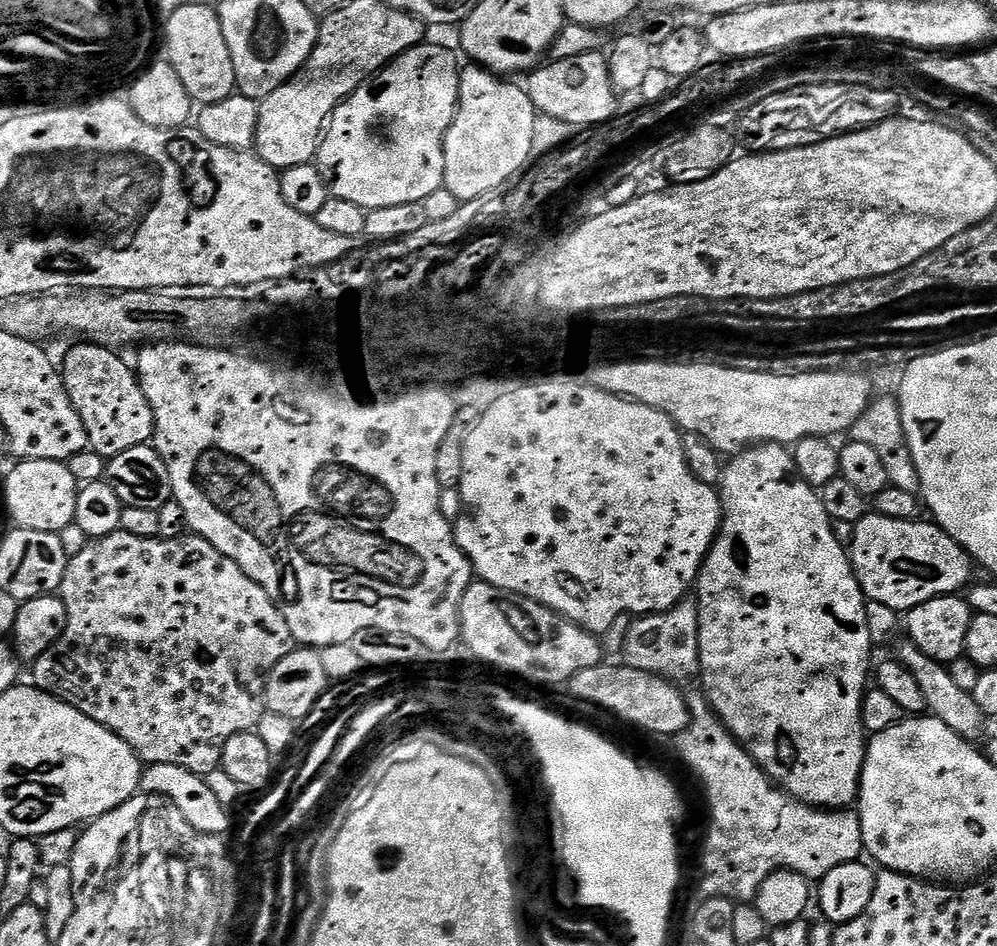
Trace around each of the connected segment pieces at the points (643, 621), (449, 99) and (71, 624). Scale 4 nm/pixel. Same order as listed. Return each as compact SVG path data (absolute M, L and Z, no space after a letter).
M685 598L670 610L638 616L624 636L623 663L634 670L662 676L666 680L696 680L700 674L700 610L697 601Z
M425 42L409 52L401 54L397 60L386 65L384 69L372 77L368 83L356 91L348 99L344 100L332 112L332 119L327 125L326 131L320 142L320 150L316 153L315 165L328 182L331 195L338 198L346 198L346 202L354 202L354 206L362 206L365 210L381 208L382 206L402 206L402 202L428 202L436 191L444 188L444 154L443 146L447 130L456 116L460 98L460 72L461 65L444 48L436 44Z
M117 530L109 536L89 539L82 554L69 559L58 595L66 606L66 630L62 630L62 638L58 638L58 642L54 642L54 646L50 646L50 650L46 650L46 654L42 654L31 665L31 683L46 694L74 706L74 710L86 714L86 718L94 718L94 722L118 734L118 738L125 740L145 765L182 766L182 770L190 770L199 776L210 775L215 768L220 767L224 744L230 742L234 734L255 729L266 711L264 687L270 670L274 670L274 666L278 666L278 662L282 662L282 658L286 658L286 654L290 654L294 647L290 626L280 613L277 601L271 600L266 590L262 590L262 586L258 586L258 582L247 576L234 561L226 558L226 554L195 534L162 540L137 538L135 534Z

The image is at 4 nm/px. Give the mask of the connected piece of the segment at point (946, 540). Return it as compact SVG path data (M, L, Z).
M869 514L854 525L854 538L850 545L852 569L858 578L861 590L869 601L888 606L897 614L907 614L912 608L930 602L930 598L954 596L963 593L969 587L974 561L968 551L939 524L919 520L899 520L886 518L879 514Z

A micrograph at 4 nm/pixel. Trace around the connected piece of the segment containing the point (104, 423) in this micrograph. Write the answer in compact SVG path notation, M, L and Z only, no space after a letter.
M76 342L64 356L62 379L64 389L82 418L88 435L88 448L100 456L111 458L122 450L148 444L156 435L156 422L150 402L142 390L133 365L123 360L119 351L97 344Z

